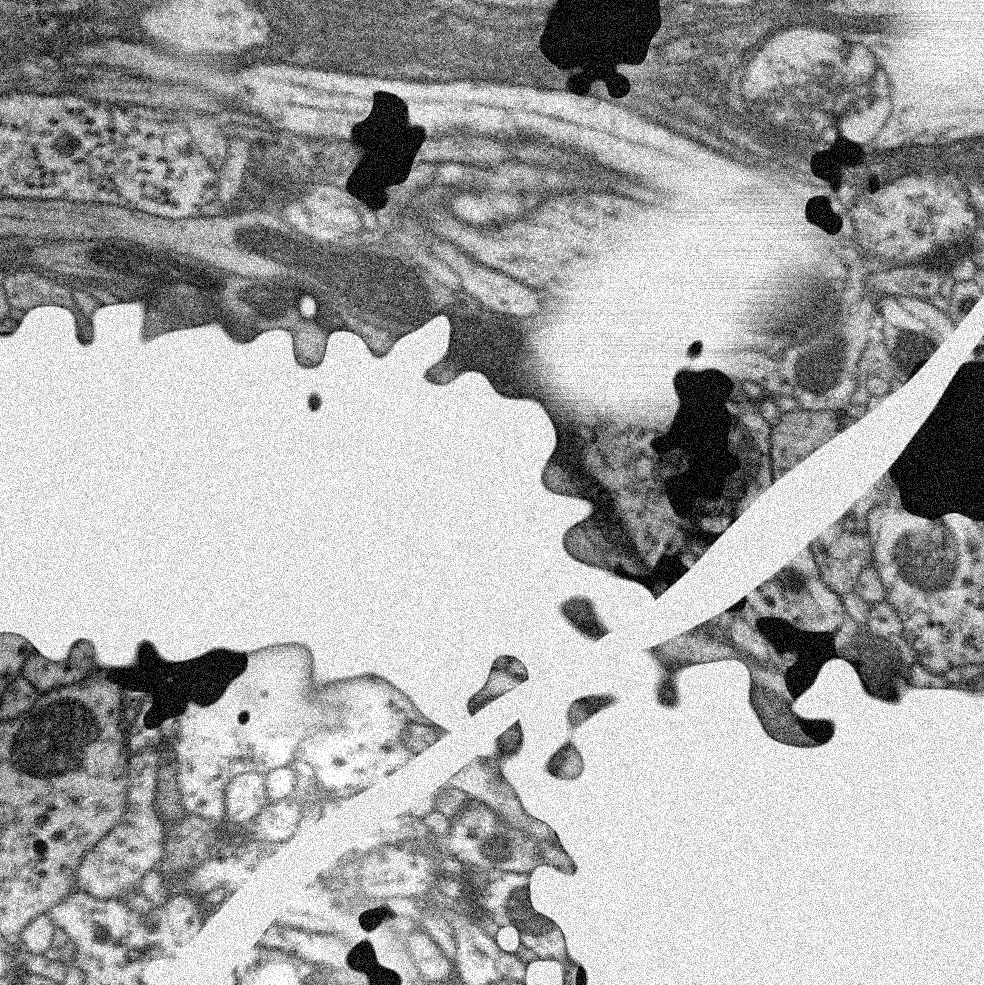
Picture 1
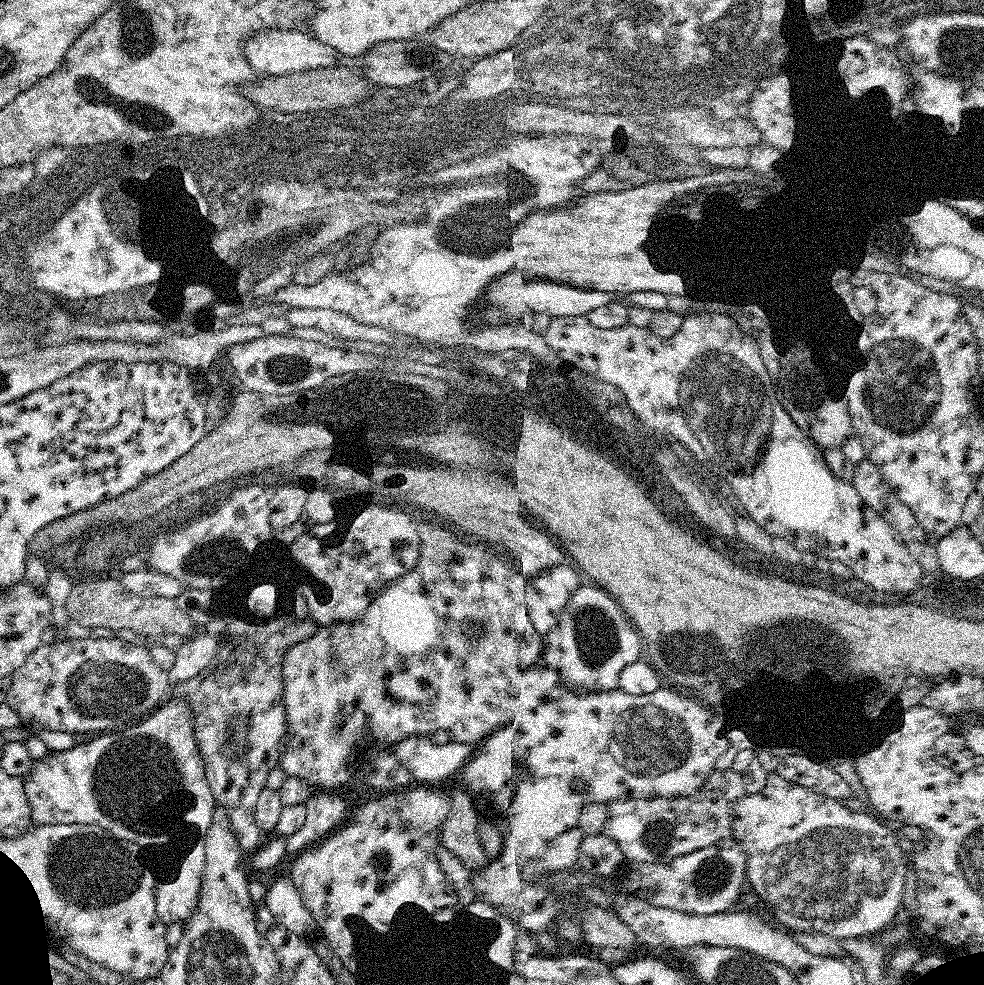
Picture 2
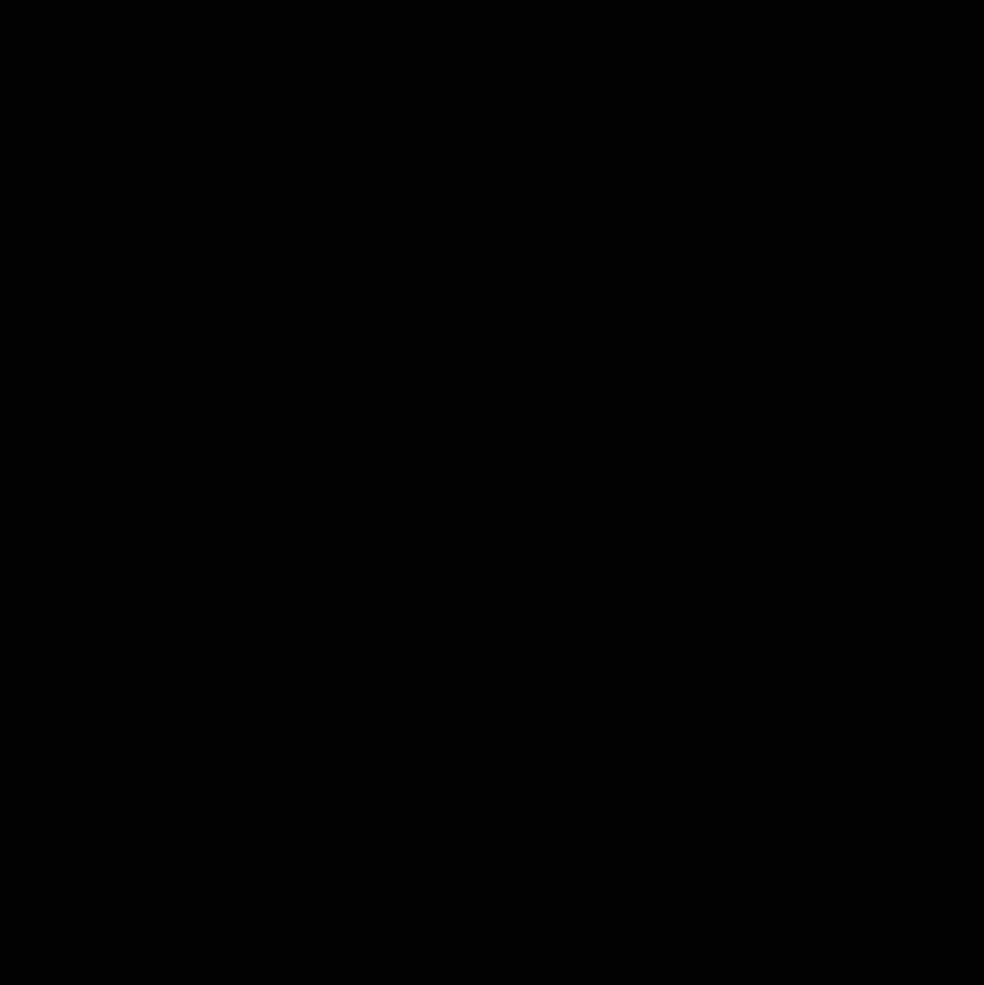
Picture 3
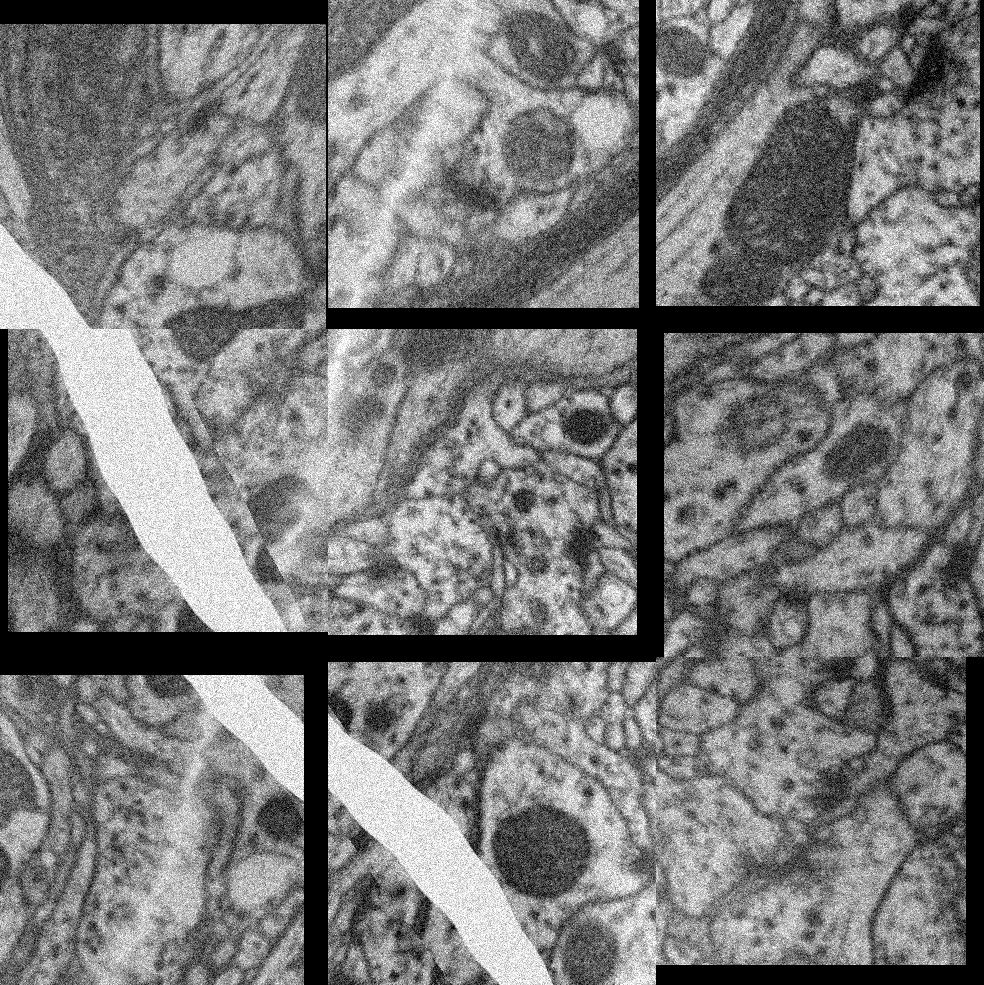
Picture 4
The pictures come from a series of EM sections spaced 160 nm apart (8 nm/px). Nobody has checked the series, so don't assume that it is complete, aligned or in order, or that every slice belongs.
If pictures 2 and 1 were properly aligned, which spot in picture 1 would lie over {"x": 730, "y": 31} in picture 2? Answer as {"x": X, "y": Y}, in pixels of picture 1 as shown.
{"x": 855, "y": 110}

